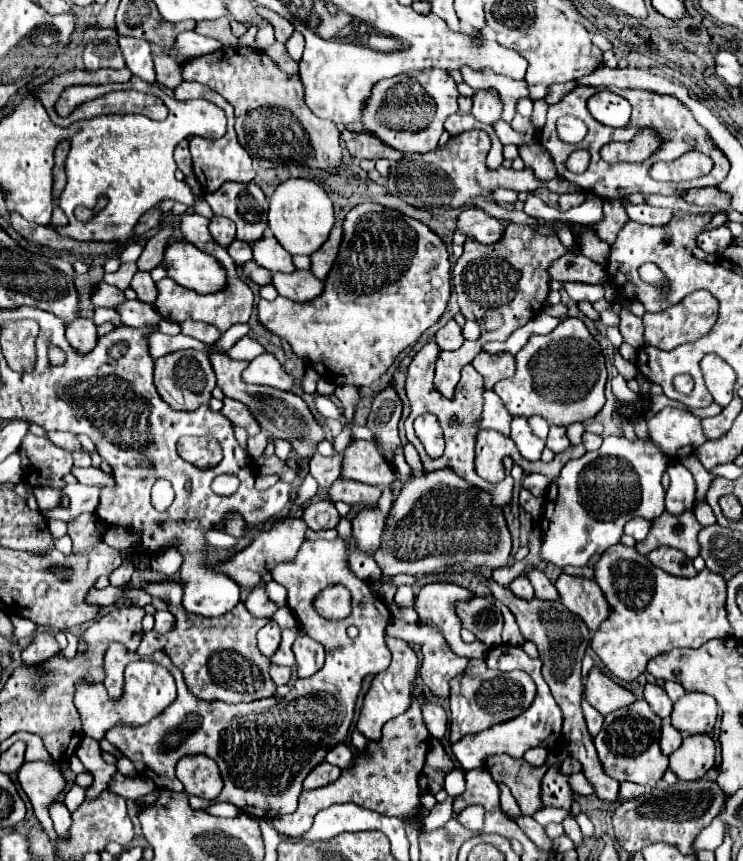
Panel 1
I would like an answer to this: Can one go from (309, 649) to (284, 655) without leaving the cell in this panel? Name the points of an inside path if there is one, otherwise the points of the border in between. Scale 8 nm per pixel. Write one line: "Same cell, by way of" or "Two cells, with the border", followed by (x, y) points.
Two cells, with the border (296, 666), (296, 658), (292, 647), (294, 641), (296, 640), (296, 635), (298, 634), (299, 630)

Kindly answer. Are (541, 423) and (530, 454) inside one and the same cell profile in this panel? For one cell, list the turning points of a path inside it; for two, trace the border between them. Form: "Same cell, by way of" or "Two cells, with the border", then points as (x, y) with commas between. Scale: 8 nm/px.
Two cells, with the border (527, 419), (527, 422), (529, 423), (530, 429), (533, 431), (533, 434), (541, 438), (541, 440), (546, 441)

